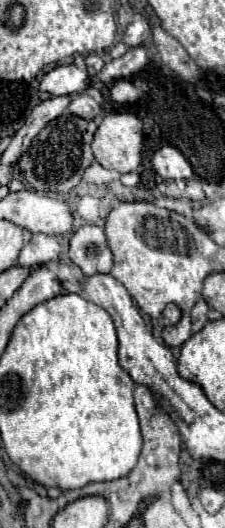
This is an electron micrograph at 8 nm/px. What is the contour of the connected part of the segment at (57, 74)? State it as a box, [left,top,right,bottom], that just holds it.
[39,64,91,96]

